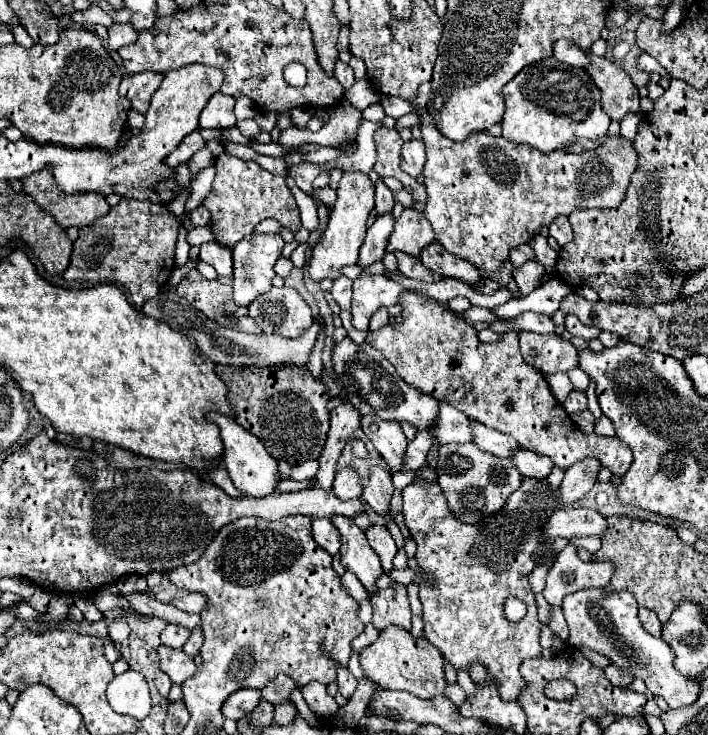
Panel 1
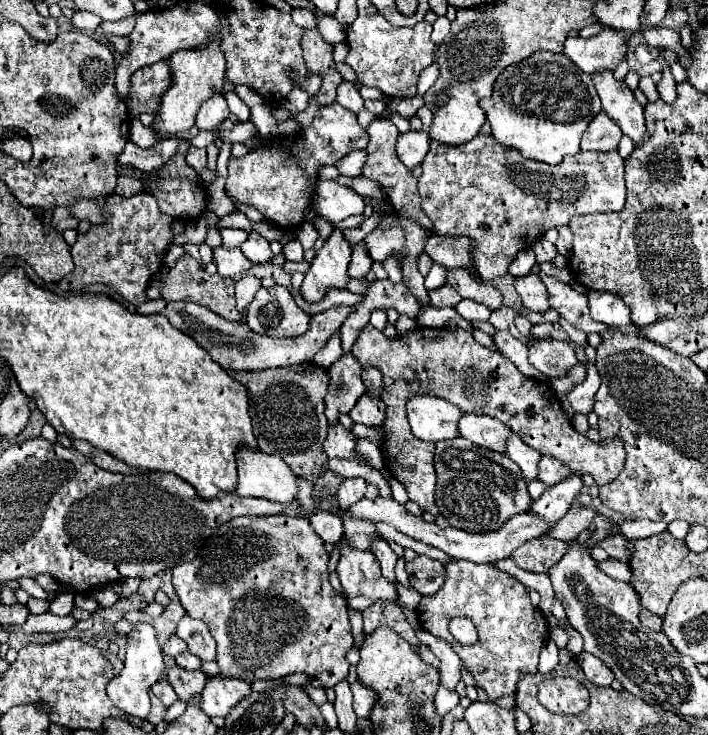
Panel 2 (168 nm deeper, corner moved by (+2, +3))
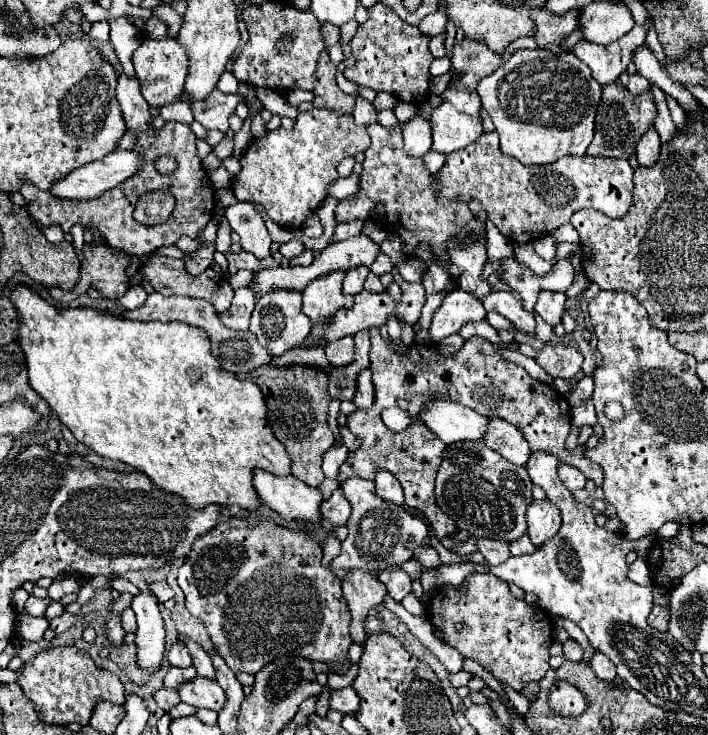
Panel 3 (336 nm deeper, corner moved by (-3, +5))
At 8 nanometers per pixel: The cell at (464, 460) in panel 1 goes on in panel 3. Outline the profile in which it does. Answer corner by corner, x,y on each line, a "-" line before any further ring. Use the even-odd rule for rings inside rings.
457,441
443,451
435,495
437,505
457,523
457,529
469,531
475,537
511,543
527,531
525,511
533,501
527,469
509,463
481,441

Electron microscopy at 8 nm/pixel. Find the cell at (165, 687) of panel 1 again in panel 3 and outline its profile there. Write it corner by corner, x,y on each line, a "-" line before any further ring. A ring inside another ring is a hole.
161,687
159,691
155,691
153,697
155,697
157,705
159,705
163,711
169,711
171,707
175,707
175,705
181,701
177,689
165,689
165,687

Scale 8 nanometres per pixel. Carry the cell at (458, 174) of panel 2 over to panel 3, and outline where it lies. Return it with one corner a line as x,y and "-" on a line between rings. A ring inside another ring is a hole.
495,131
483,133
473,145
447,155
447,163
437,177
441,177
435,185
441,201
469,203
477,197
509,243
531,243
569,223
571,215
585,207
619,219
627,213
633,197
633,169
627,159
567,155
551,165
525,167
501,153

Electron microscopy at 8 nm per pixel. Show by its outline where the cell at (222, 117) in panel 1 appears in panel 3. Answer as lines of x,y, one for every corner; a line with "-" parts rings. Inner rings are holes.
215,89
215,93
211,93
209,97
191,101
191,111
195,121
199,121
205,129
219,129
225,133
227,119
239,103
245,103
241,93
223,93

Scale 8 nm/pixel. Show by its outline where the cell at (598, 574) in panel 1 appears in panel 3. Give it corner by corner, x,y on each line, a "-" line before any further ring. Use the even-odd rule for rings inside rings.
637,559
635,563
629,565
629,579
639,583
639,585
645,585
645,587
653,587
655,581
651,577
651,571
649,571
649,565
645,559

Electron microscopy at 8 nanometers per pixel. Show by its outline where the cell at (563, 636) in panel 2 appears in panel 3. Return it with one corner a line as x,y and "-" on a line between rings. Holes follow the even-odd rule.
567,641
567,643
563,645
563,657
565,657
567,661
579,663
579,661
583,659
583,649
579,647
577,641

